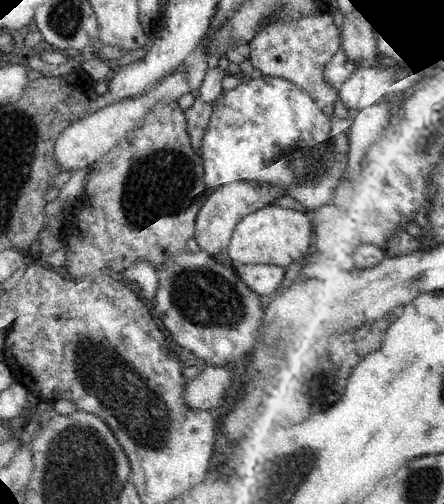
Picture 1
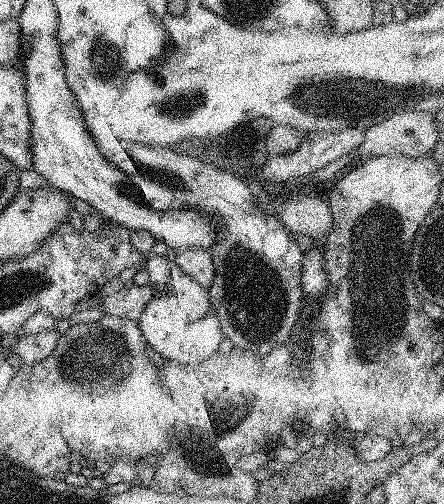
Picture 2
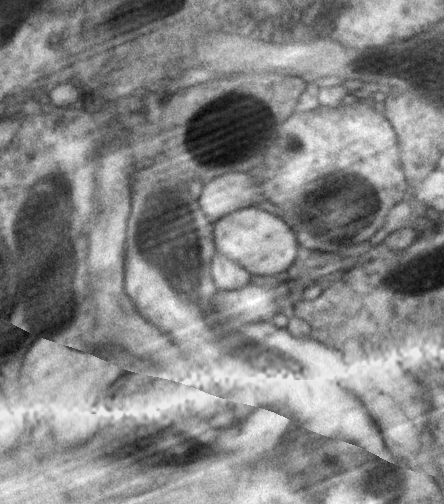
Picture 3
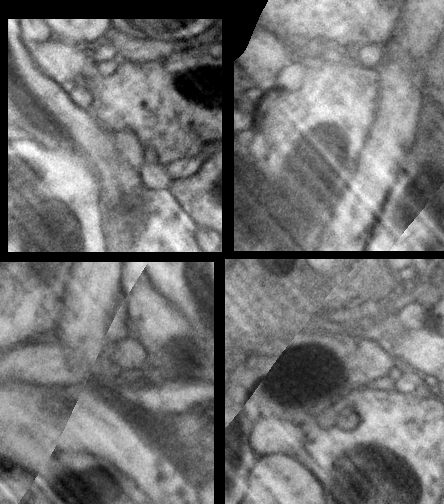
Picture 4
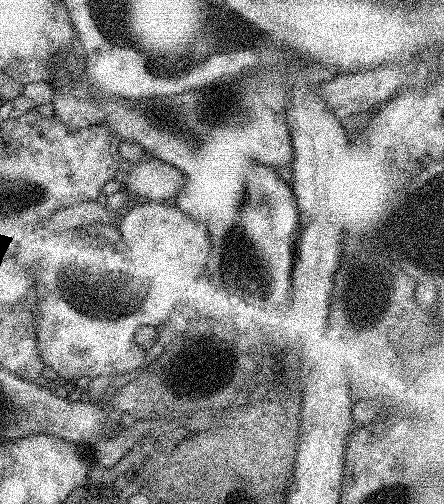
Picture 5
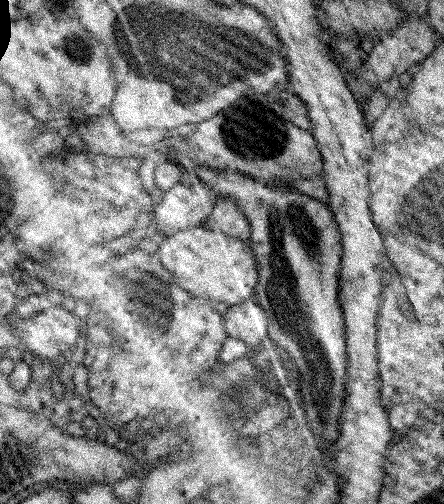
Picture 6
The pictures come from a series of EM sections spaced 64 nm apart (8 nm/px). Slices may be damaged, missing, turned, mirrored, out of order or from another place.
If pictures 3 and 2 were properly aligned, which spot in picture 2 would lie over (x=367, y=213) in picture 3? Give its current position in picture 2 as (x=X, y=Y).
(x=70, y=353)

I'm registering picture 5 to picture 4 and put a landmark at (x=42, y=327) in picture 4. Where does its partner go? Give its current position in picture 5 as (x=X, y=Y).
(x=359, y=131)

